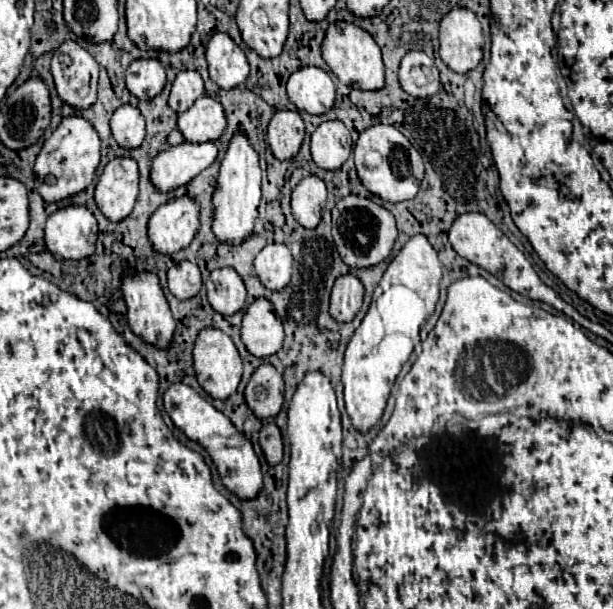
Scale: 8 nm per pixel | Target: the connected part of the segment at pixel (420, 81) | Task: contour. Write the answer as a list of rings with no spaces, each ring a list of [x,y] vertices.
[[[409,51],[399,67],[399,83],[413,97],[431,97],[439,91],[439,71],[423,51]]]

